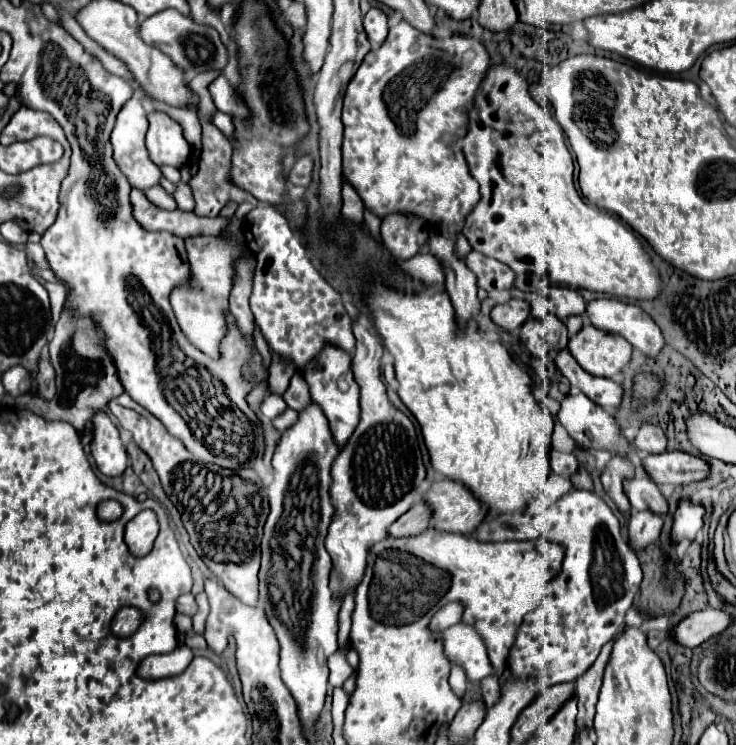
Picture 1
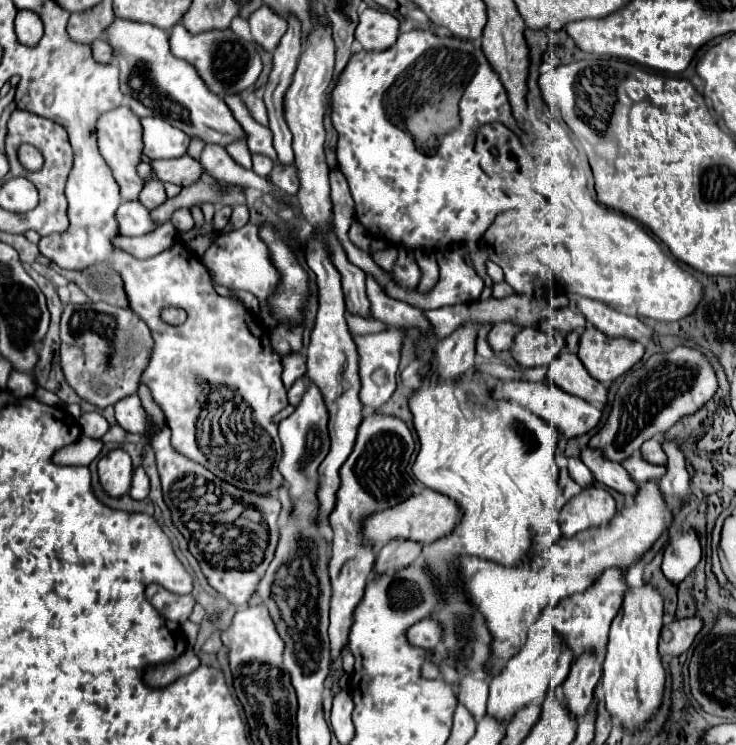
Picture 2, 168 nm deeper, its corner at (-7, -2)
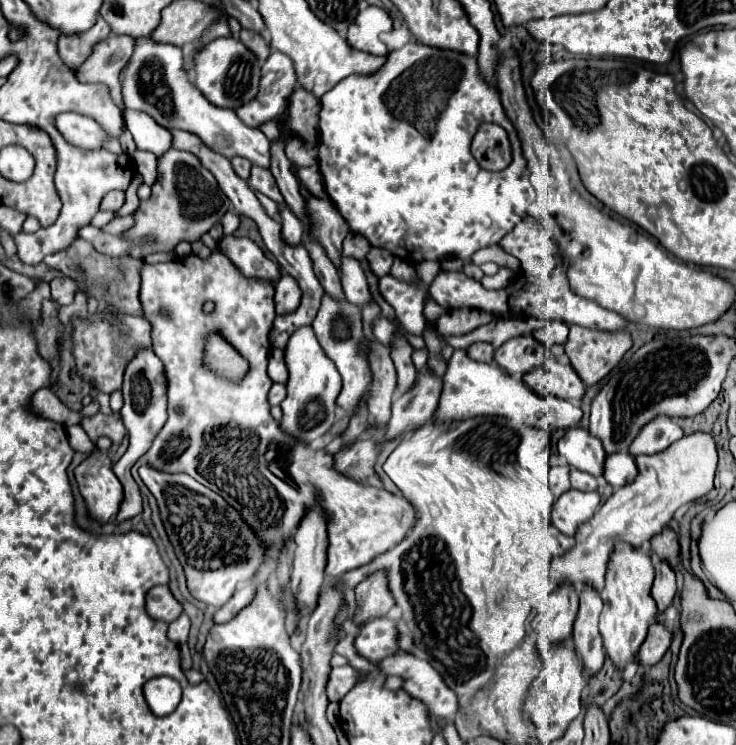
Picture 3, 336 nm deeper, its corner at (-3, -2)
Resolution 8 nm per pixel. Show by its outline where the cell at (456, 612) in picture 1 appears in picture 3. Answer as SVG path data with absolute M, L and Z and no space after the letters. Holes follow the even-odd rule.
M387 617L367 621L359 629L359 635L355 637L353 647L363 659L367 659L371 663L397 653L399 647L397 647L395 621L389 621Z

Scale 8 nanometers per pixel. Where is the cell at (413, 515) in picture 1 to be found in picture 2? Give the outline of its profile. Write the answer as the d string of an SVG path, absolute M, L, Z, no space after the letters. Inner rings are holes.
M393 539L379 549L375 571L381 573L389 569L397 571L401 567L407 567L421 555L421 551L423 551L421 543L411 543L411 539Z

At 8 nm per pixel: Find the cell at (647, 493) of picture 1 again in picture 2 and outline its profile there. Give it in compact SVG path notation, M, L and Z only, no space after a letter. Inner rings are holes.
M585 449L581 453L581 461L591 469L593 477L601 483L605 483L607 487L623 493L623 495L635 495L637 493L637 483L631 479L631 475L627 473L627 469L619 463L611 463L607 459L603 459L603 455L599 451L593 449Z

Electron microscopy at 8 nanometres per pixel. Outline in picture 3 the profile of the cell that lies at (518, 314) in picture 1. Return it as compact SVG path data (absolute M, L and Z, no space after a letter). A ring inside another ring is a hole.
M475 343L475 345L471 345L469 349L467 349L467 355L471 357L471 359L477 359L477 361L481 361L481 363L491 363L493 361L493 345L489 345L489 343Z

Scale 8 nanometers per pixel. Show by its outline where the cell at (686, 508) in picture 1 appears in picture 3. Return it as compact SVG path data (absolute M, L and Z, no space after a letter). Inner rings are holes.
M665 561L657 563L655 565L655 581L651 587L651 597L657 603L657 613L663 613L671 605L675 591L677 591L675 571Z

